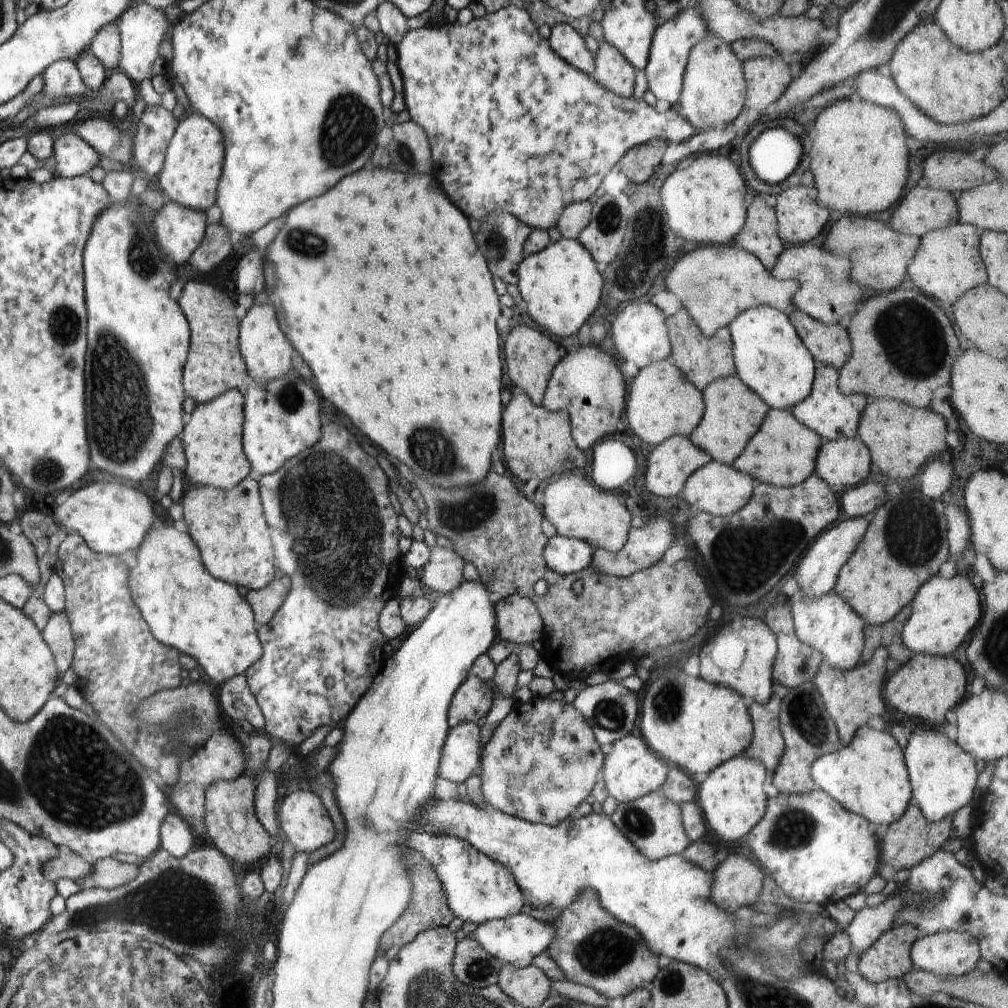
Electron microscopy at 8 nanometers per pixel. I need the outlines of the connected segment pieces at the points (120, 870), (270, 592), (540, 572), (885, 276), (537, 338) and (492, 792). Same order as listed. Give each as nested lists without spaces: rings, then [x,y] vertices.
[[[104,857],[96,860],[92,872],[86,878],[78,880],[81,889],[98,888],[114,889],[128,884],[139,873],[139,866],[132,863],[124,863],[113,857]]]
[[[290,578],[272,579],[272,582],[260,590],[249,590],[246,595],[248,604],[252,607],[255,621],[258,624],[266,624],[274,618],[278,608],[282,606],[288,588],[291,587]]]
[[[494,470],[488,476],[469,488],[434,488],[424,478],[418,480],[418,488],[426,504],[426,518],[428,529],[444,536],[452,542],[454,552],[457,552],[464,563],[472,562],[480,574],[481,583],[488,589],[490,602],[495,605],[499,600],[508,596],[518,595],[524,597],[534,596],[534,584],[543,578],[546,572],[543,550],[547,538],[541,529],[543,519],[540,509],[530,499],[524,497],[508,476],[500,476]]]
[[[842,216],[837,220],[828,237],[826,237],[824,248],[829,249],[833,255],[840,258],[847,258],[851,262],[851,279],[862,287],[872,288],[873,290],[889,291],[898,289],[902,280],[906,278],[908,265],[912,262],[918,246],[920,246],[921,237],[902,234],[892,230],[887,223],[879,220],[872,220],[871,217],[862,216]]]
[[[519,325],[509,332],[504,352],[506,352],[506,362],[508,362],[506,370],[516,391],[526,393],[536,406],[543,406],[544,393],[550,382],[552,370],[560,362],[563,350],[542,332],[527,325]]]
[[[538,697],[530,700],[530,702],[522,702],[522,700],[516,699],[514,701],[514,706],[512,706],[512,710],[508,712],[508,716],[498,724],[498,727],[494,730],[494,734],[492,734],[488,743],[483,747],[483,753],[479,764],[479,769],[481,771],[478,773],[483,800],[486,804],[498,808],[500,812],[508,814],[508,816],[521,818],[522,820],[530,821],[531,823],[540,823],[555,827],[557,824],[560,824],[561,820],[575,815],[576,808],[588,798],[588,795],[592,792],[592,789],[598,780],[598,776],[603,767],[604,758],[605,756],[602,754],[602,750],[600,750],[600,745],[596,742],[594,734],[592,734],[592,728],[586,724],[584,716],[582,716],[582,714],[580,714],[580,712],[578,712],[578,710],[576,710],[570,703],[567,703],[564,700],[551,701]]]

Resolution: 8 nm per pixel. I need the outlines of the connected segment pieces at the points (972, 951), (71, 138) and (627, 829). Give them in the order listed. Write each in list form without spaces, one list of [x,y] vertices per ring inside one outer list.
[[[958,931],[921,935],[912,945],[910,956],[914,967],[942,979],[968,974],[980,960],[976,938]]]
[[[64,132],[54,141],[55,176],[74,178],[86,175],[90,168],[98,165],[101,156],[81,136]]]
[[[661,791],[650,792],[627,803],[617,803],[614,814],[609,816],[614,826],[650,860],[660,860],[670,855],[681,855],[690,846],[691,840],[684,832],[680,805],[670,802]]]

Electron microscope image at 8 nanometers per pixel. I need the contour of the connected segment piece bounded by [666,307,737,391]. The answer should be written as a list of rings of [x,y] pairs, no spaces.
[[[684,307],[673,316],[666,317],[666,326],[671,342],[671,361],[699,391],[703,391],[714,380],[737,374],[729,327],[719,328],[710,338],[705,337]]]

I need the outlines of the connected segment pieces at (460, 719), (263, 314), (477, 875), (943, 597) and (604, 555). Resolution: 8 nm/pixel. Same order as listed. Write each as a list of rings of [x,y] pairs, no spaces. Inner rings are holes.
[[[469,674],[452,697],[448,710],[448,724],[454,728],[464,722],[475,723],[484,720],[492,706],[491,687],[491,683]]]
[[[269,304],[263,307],[253,305],[247,312],[246,316],[239,322],[239,349],[244,357],[247,366],[248,377],[258,382],[270,382],[278,376],[288,374],[293,368],[292,354],[294,348],[288,342],[283,329],[280,328],[276,310]]]
[[[416,829],[408,834],[404,845],[419,852],[430,862],[446,892],[450,912],[462,922],[482,924],[486,920],[500,920],[520,913],[526,904],[519,886],[516,886],[512,870],[508,870],[502,862],[490,860],[486,854],[472,848],[472,844],[456,836],[435,836]]]
[[[959,574],[952,578],[932,577],[920,586],[910,603],[911,613],[900,632],[900,638],[912,653],[950,657],[966,640],[966,636],[974,632],[982,618],[976,587]]]
[[[656,518],[642,527],[631,527],[626,544],[620,552],[608,552],[603,548],[593,550],[591,565],[606,576],[627,577],[635,572],[650,568],[653,564],[662,561],[664,553],[675,539],[675,530],[672,523],[665,518]]]

